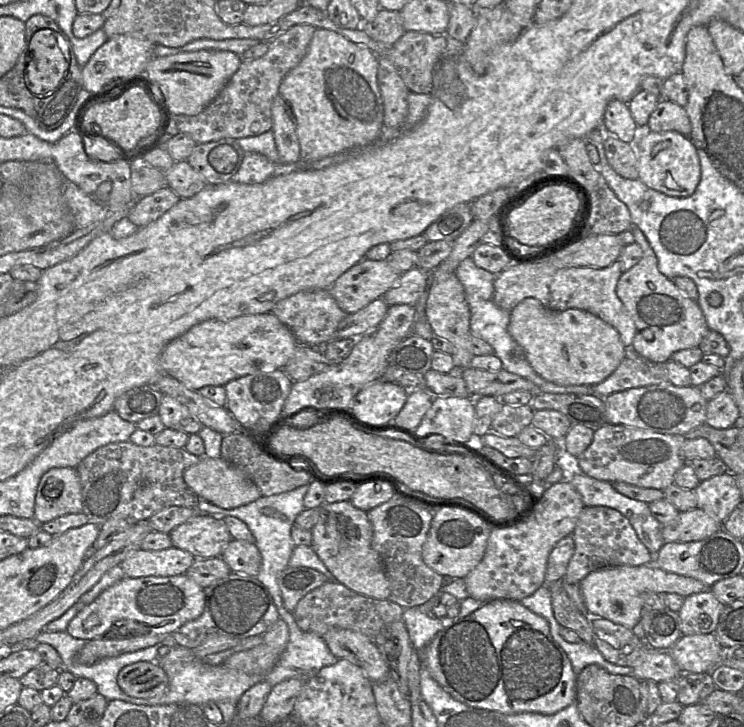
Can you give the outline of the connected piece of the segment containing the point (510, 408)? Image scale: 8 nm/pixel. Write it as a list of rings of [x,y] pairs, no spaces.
[[[503,404],[502,409],[492,419],[491,430],[505,437],[517,436],[525,427],[531,425],[534,410],[531,406]]]

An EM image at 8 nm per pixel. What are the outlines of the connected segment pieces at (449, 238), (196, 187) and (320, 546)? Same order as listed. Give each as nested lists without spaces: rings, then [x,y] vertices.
[[[460,203],[444,212],[423,235],[428,242],[454,242],[473,221],[471,203]]]
[[[187,160],[177,161],[165,173],[166,185],[181,198],[190,198],[208,186],[202,176]]]
[[[339,501],[335,503],[323,503],[320,508],[318,522],[311,529],[311,547],[331,572],[337,582],[347,588],[379,600],[386,600],[390,595],[390,583],[387,578],[383,561],[372,546],[373,529],[368,519],[367,512],[356,508],[350,501]]]

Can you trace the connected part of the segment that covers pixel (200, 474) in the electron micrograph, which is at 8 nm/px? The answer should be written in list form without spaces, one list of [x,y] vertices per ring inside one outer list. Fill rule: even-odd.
[[[202,457],[200,462],[184,471],[186,484],[198,495],[214,505],[232,509],[249,504],[260,498],[259,488],[246,476],[246,474],[220,458]]]

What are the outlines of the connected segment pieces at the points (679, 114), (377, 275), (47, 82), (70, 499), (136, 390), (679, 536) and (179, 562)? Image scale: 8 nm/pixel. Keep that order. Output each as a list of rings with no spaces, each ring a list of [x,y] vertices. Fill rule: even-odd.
[[[660,99],[650,115],[647,128],[652,132],[676,131],[689,137],[692,127],[684,107],[668,99]]]
[[[363,258],[344,272],[329,291],[342,311],[355,313],[382,298],[397,283],[400,275],[385,260]]]
[[[50,29],[35,32],[26,54],[25,84],[37,96],[51,94],[67,73],[70,54],[63,38]]]
[[[52,468],[37,487],[34,520],[42,525],[67,514],[82,513],[81,483],[75,468]]]
[[[154,385],[134,387],[115,400],[113,410],[122,419],[136,424],[158,414],[163,395]]]
[[[694,508],[680,512],[669,524],[663,525],[662,537],[668,542],[695,542],[722,529],[723,524],[709,516],[704,510]]]
[[[172,546],[160,551],[135,550],[120,566],[128,578],[171,577],[186,574],[194,560],[191,553]]]

